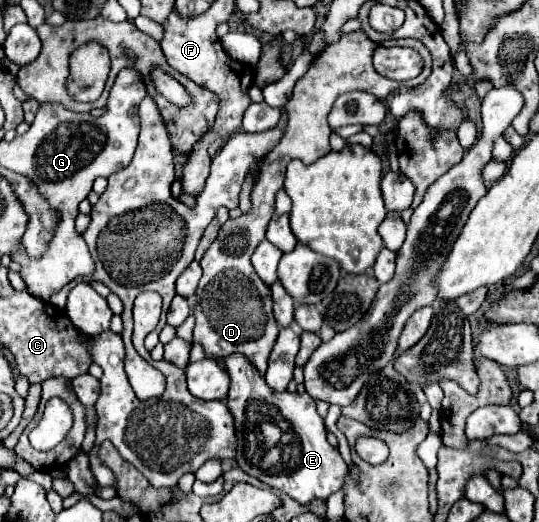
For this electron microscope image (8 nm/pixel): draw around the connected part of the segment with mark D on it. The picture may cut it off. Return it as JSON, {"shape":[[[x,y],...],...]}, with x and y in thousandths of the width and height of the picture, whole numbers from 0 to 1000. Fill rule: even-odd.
{"shape":[[[673,59],[633,67],[633,75],[610,86],[588,109],[588,117],[577,121],[573,136],[547,159],[544,182],[529,201],[529,255],[484,312],[481,335],[466,366],[466,404],[451,408],[443,420],[425,420],[406,439],[403,458],[373,496],[377,531],[369,538],[358,584],[358,653],[373,657],[384,680],[414,688],[429,676],[451,676],[481,707],[481,715],[492,715],[499,676],[518,638],[518,623],[506,607],[503,554],[477,531],[466,508],[466,489],[492,458],[495,427],[503,423],[510,404],[510,374],[525,358],[529,316],[536,312],[536,305],[566,305],[566,316],[573,316],[614,289],[607,220],[622,190],[633,178],[647,174],[681,174],[699,190],[714,190],[725,174],[748,163],[707,148],[692,132],[692,94],[699,94],[699,86],[685,79]]]}

